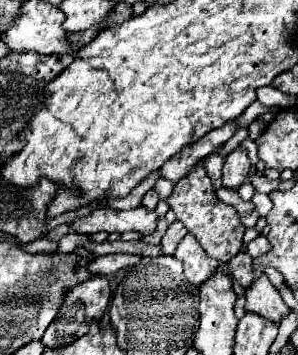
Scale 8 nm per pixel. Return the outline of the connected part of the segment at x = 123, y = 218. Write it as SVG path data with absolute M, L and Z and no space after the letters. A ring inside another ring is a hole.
M138 205L136 209L130 211L114 211L114 209L96 209L92 215L84 219L74 219L72 221L74 229L78 233L124 233L124 231L136 231L142 237L152 235L156 231L156 215L144 207Z

